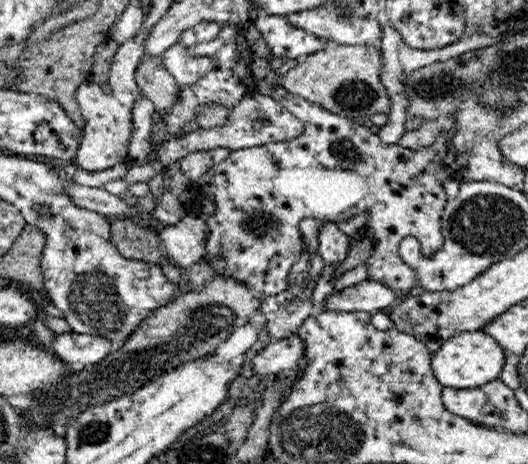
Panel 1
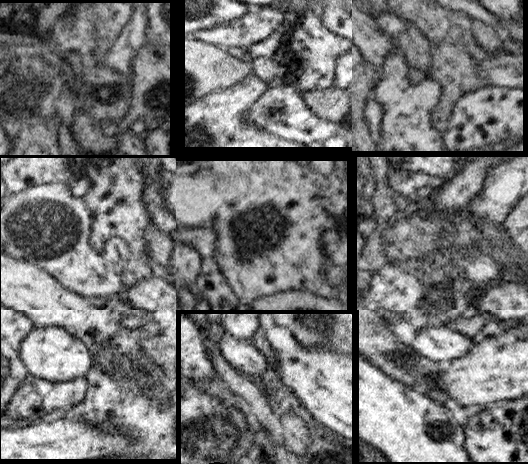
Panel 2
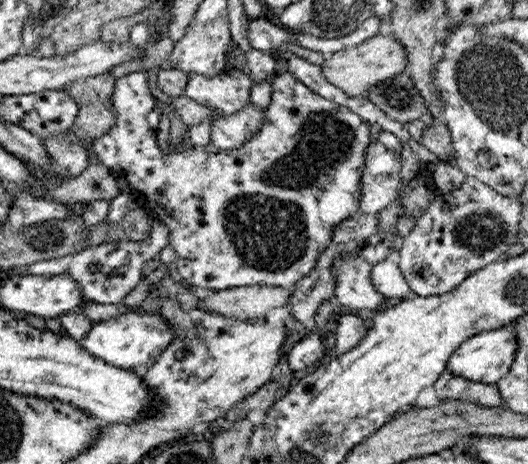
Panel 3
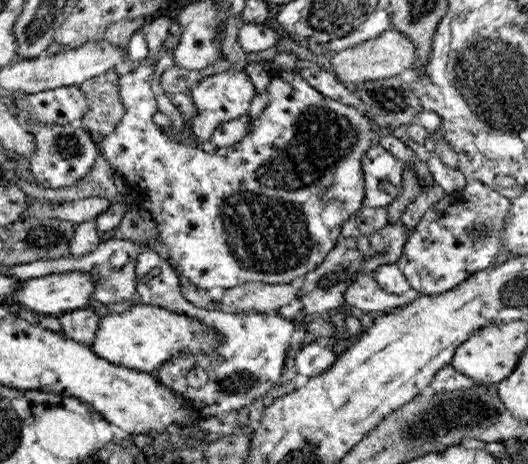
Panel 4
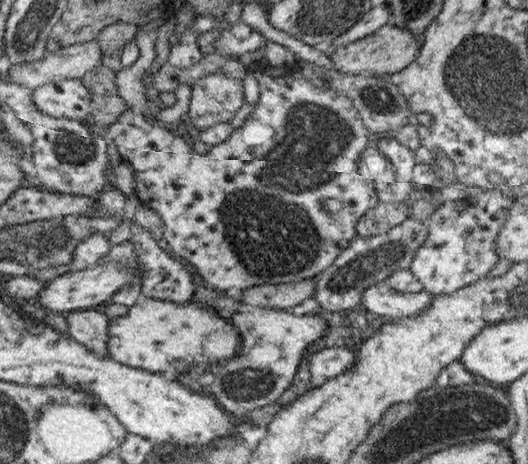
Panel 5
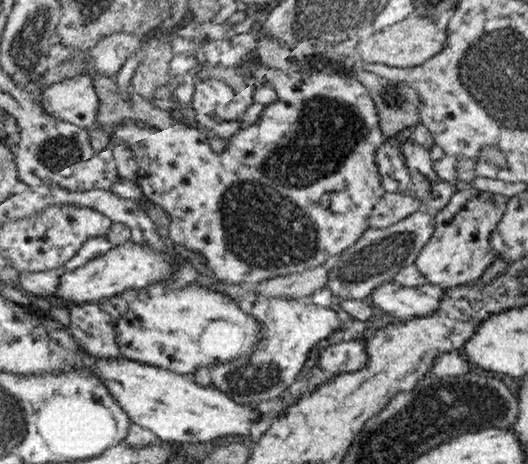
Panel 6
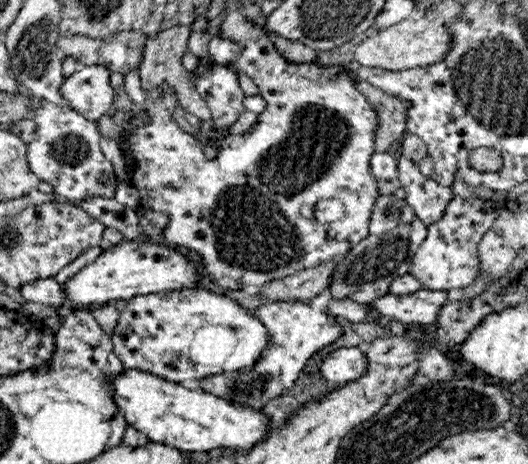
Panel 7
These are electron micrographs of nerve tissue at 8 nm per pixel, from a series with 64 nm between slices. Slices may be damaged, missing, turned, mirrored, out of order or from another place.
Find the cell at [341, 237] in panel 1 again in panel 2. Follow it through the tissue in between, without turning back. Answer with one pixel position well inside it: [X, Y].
[183, 266]

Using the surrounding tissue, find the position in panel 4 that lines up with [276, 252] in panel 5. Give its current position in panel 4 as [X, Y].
[269, 251]

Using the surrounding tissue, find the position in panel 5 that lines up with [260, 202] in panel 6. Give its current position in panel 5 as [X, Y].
[259, 209]

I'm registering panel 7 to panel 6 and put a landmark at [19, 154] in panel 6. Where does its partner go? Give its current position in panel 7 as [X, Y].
[27, 148]

